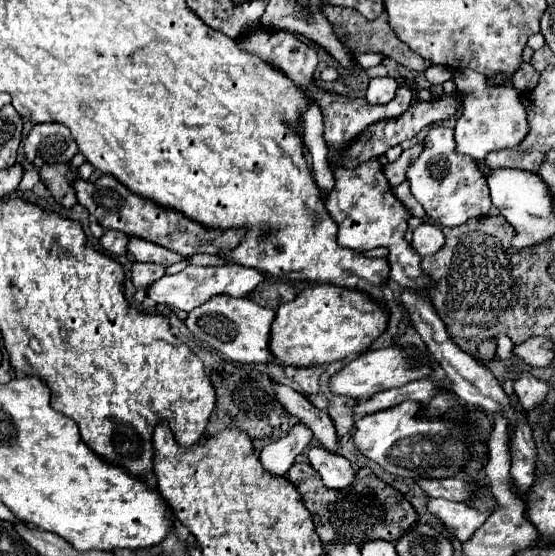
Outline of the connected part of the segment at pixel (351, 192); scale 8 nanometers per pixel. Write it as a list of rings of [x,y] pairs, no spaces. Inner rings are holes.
[[[342,163],[332,167],[332,171],[336,185],[326,195],[326,209],[330,217],[338,223],[338,243],[358,253],[386,247],[390,251],[388,261],[392,269],[392,281],[400,285],[420,285],[420,289],[428,289],[428,281],[424,281],[424,273],[418,263],[420,255],[404,239],[412,213],[392,193],[384,171],[376,171],[376,179],[350,179],[350,169],[346,169]]]

